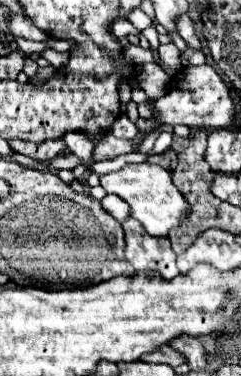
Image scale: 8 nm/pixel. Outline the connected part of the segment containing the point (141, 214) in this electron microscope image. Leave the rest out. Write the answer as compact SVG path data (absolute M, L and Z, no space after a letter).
M127 164L119 172L101 176L101 186L109 194L121 196L129 204L129 212L149 234L169 234L173 226L181 224L181 216L187 210L185 198L171 182L171 172L155 164Z

